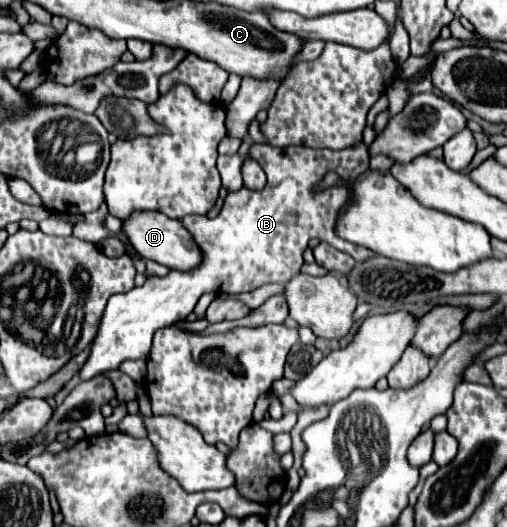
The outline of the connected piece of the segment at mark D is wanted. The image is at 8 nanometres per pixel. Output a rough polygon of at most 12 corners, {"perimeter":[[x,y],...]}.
{"perimeter":[[133,212],[123,234],[145,260],[191,270],[201,252],[179,220]]}

